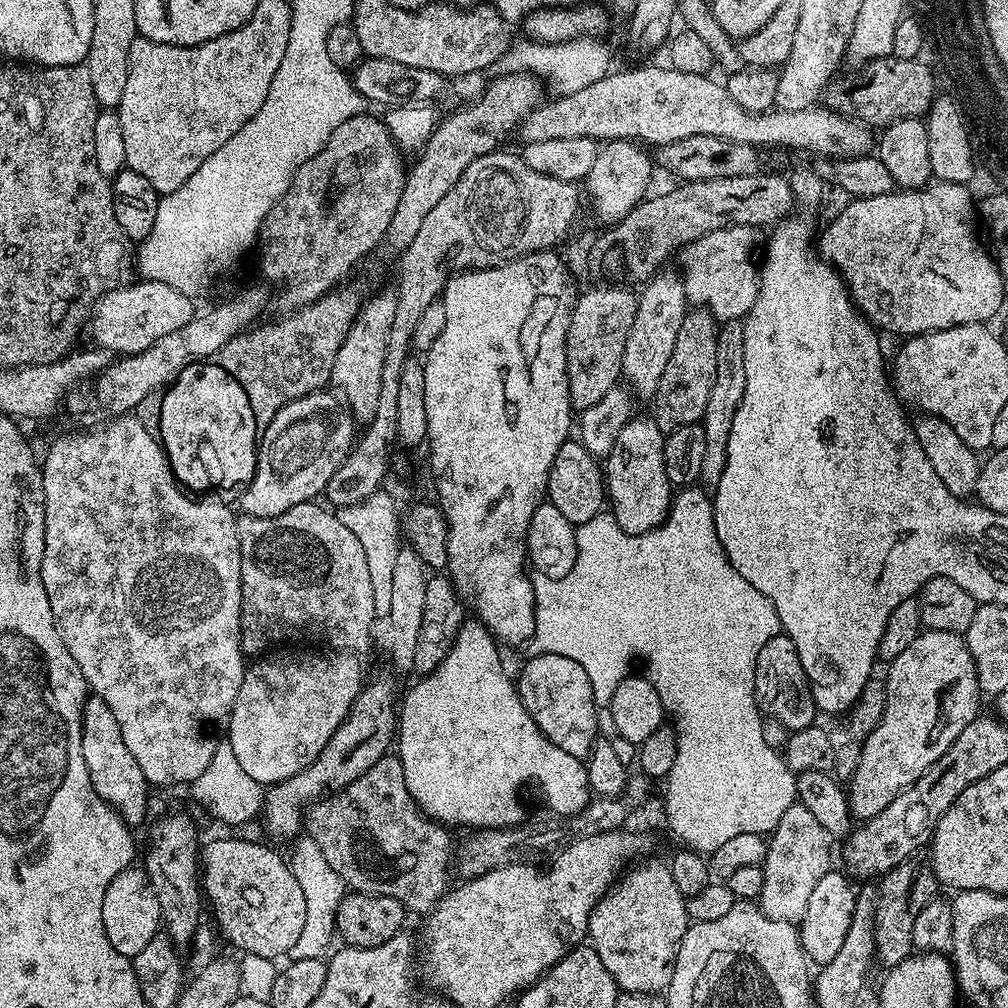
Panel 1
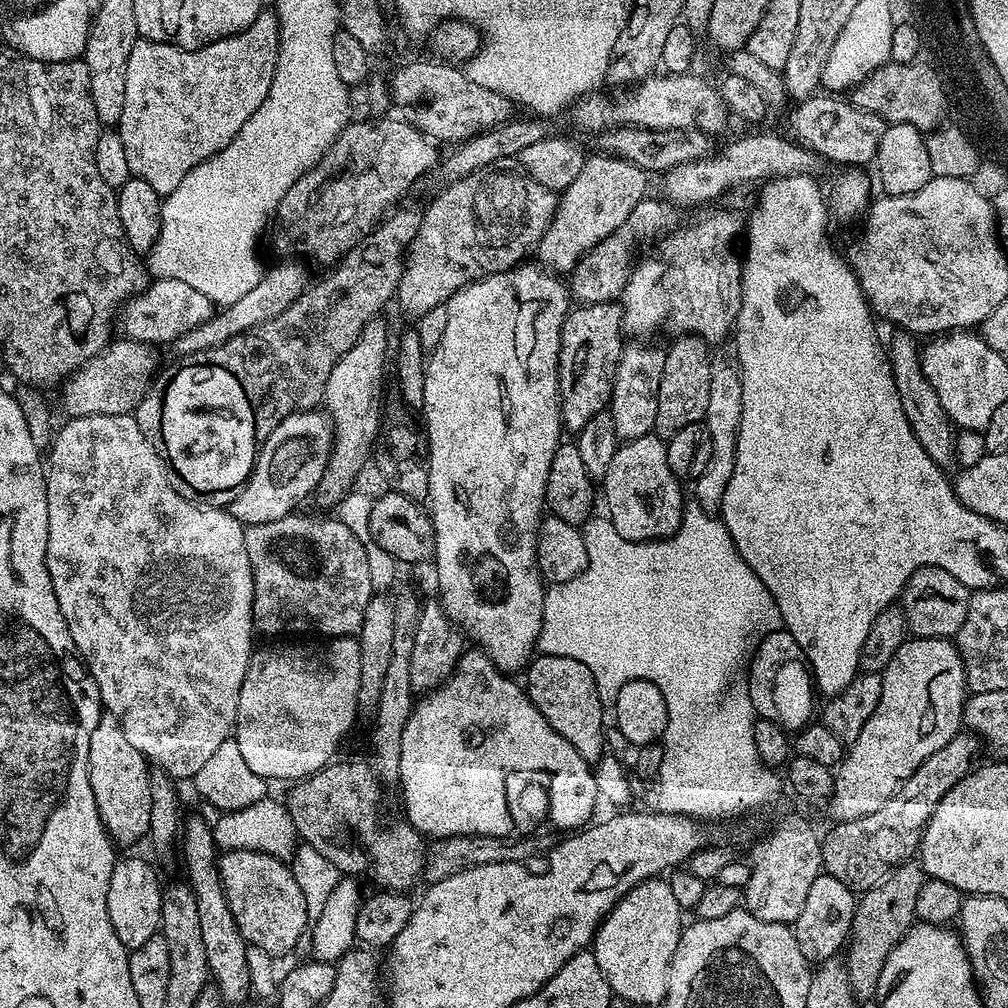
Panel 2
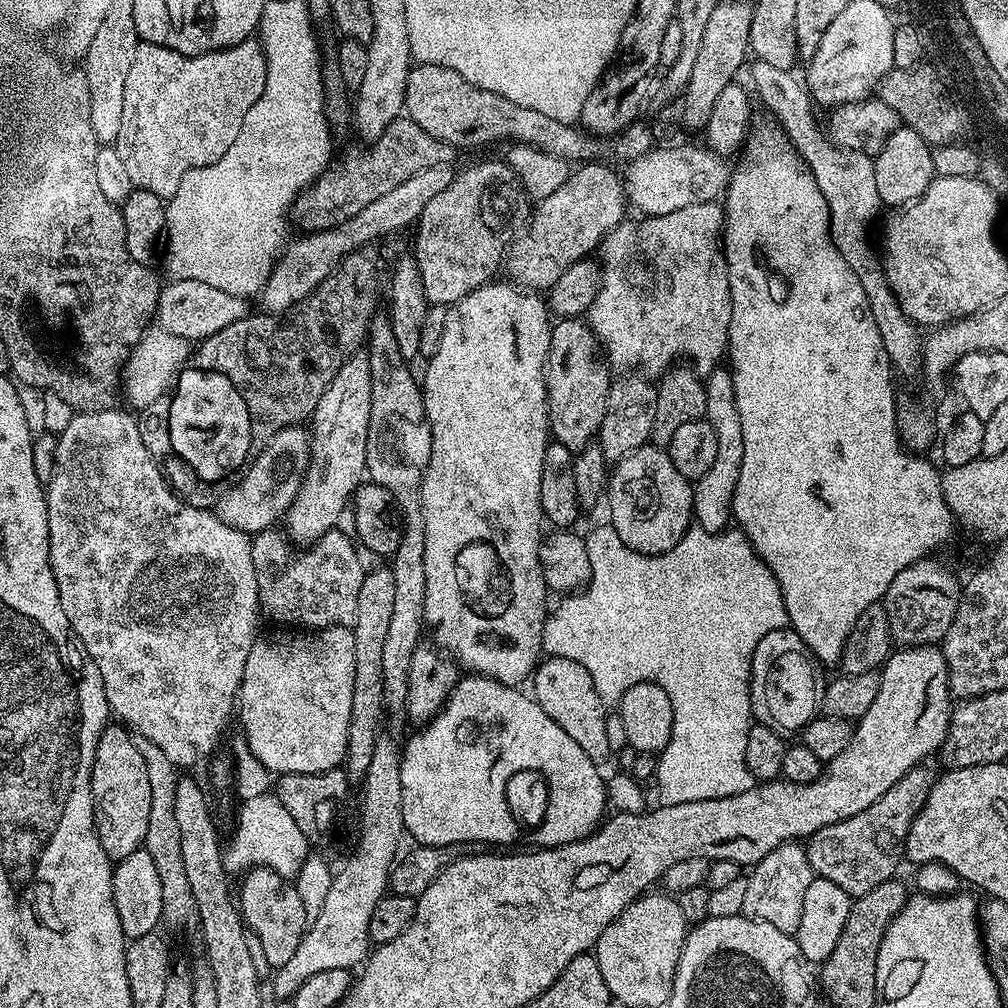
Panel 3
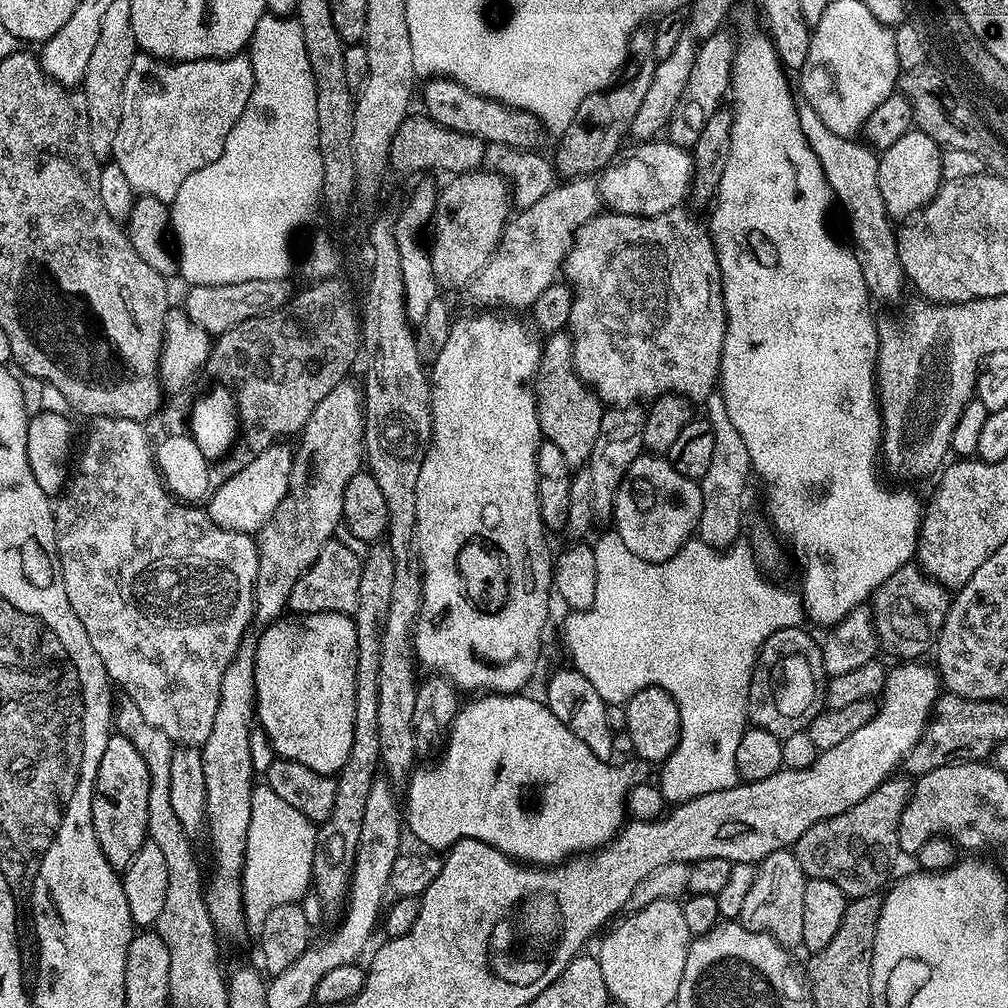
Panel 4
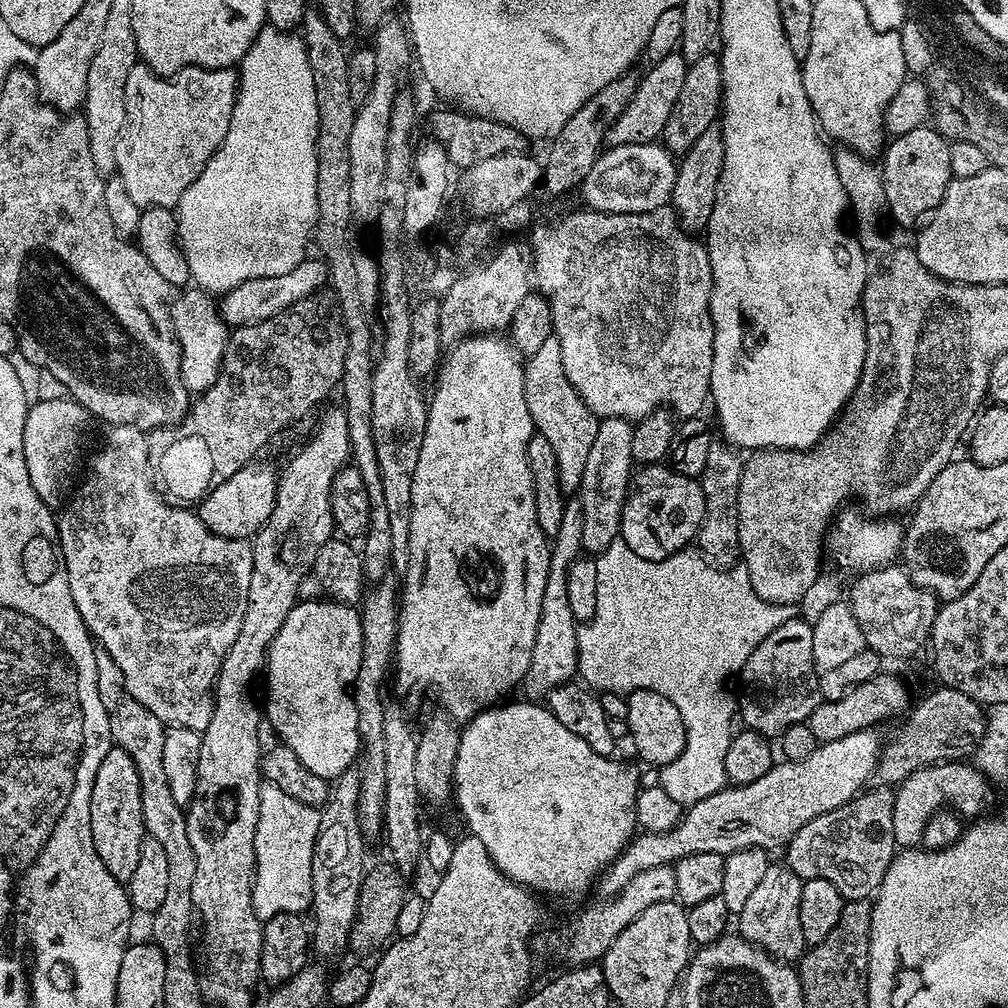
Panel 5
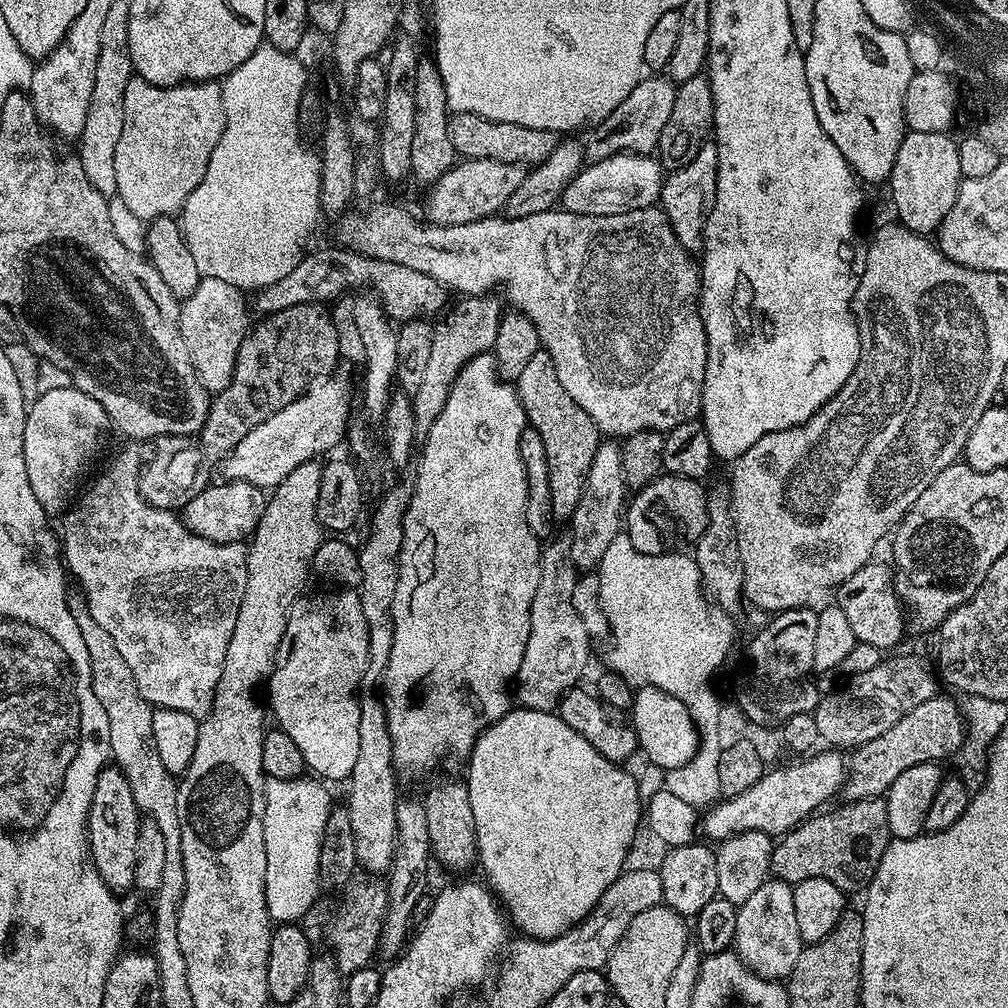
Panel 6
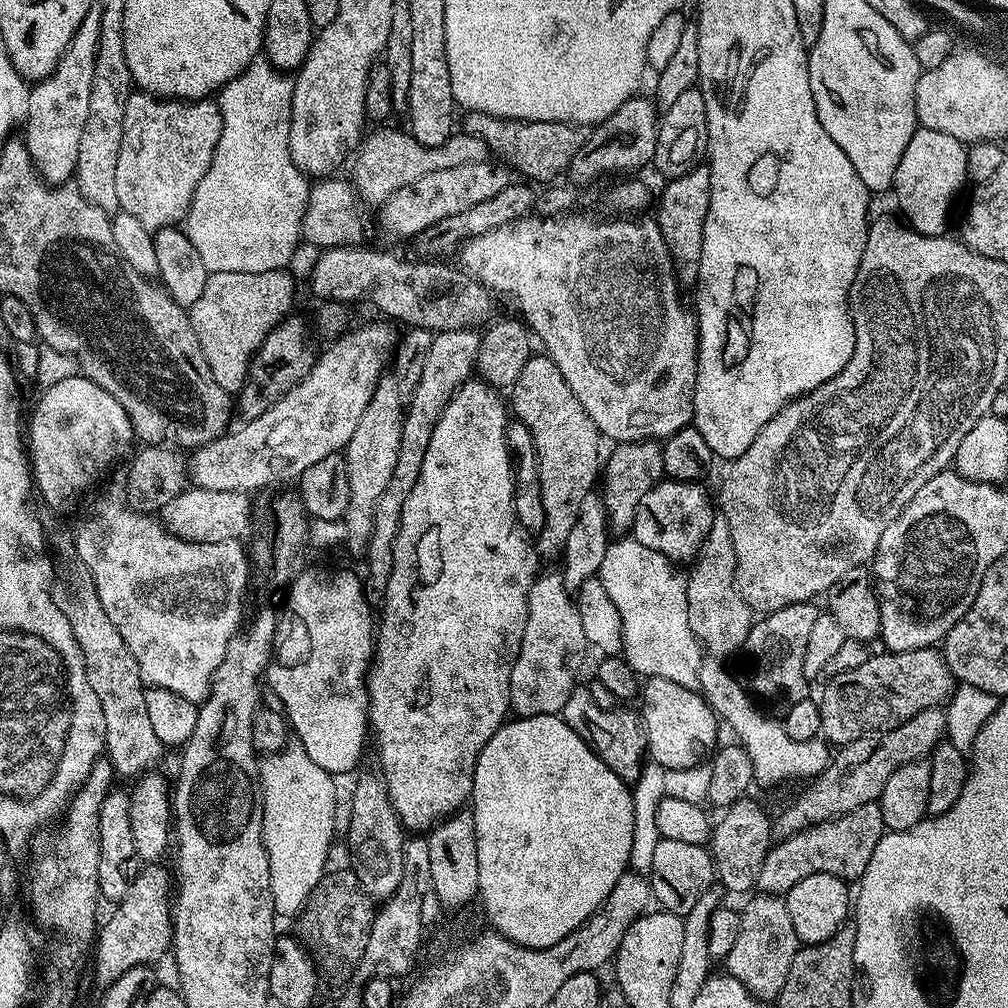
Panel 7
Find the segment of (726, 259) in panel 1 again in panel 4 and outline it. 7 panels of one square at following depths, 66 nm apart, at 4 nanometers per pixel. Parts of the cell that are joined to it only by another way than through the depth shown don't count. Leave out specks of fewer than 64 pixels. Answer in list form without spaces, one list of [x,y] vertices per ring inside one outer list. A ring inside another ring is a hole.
[[[679,206],[653,216],[631,216],[611,210],[605,211],[576,231],[576,236],[572,239],[572,248],[564,255],[562,276],[568,287],[572,289],[572,305],[566,325],[567,331],[572,337],[572,365],[580,376],[581,382],[587,384],[605,405],[623,406],[637,402],[651,402],[657,396],[669,394],[685,396],[693,402],[703,402],[707,400],[711,392],[717,391],[722,342],[726,334],[722,278],[716,251],[712,245],[712,237],[707,227],[703,223],[699,224],[685,208]]]

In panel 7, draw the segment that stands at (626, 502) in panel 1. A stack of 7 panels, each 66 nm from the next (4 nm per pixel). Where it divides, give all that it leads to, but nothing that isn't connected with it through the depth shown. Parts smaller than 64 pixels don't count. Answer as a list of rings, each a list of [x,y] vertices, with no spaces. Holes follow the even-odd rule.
[[[661,479],[659,484],[646,490],[646,498],[638,502],[638,514],[630,529],[631,535],[642,542],[642,546],[661,552],[670,561],[695,561],[706,534],[710,534],[714,515],[713,497],[712,500],[708,497],[704,486],[690,480]]]

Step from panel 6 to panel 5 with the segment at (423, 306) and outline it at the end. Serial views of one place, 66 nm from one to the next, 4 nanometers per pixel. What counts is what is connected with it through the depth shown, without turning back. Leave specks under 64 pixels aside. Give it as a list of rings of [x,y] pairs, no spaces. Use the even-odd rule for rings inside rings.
[[[306,258],[286,274],[278,274],[274,278],[250,278],[250,282],[234,286],[219,297],[218,311],[223,316],[225,324],[229,326],[262,322],[294,306],[294,302],[302,302],[302,298],[306,298],[311,292],[321,291],[329,280],[329,265],[323,259]]]

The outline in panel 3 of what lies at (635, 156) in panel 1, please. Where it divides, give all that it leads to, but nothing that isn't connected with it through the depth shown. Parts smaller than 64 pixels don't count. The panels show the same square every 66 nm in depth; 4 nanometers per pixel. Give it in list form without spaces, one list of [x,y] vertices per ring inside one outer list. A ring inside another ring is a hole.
[[[584,162],[577,170],[569,171],[566,182],[554,190],[554,194],[539,201],[527,221],[526,227],[512,241],[506,257],[507,279],[529,290],[548,290],[562,274],[568,272],[570,266],[574,266],[589,254],[595,253],[600,247],[600,241],[616,224],[625,219],[626,197],[625,185],[621,177],[616,177],[616,172],[604,162]]]

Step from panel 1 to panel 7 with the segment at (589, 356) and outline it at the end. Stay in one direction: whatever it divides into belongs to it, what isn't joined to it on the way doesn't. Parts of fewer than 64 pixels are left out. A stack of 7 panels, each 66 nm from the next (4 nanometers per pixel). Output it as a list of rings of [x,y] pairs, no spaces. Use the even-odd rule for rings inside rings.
[[[533,354],[522,366],[522,374],[512,383],[510,389],[510,412],[515,419],[520,420],[530,430],[534,438],[534,450],[538,458],[538,482],[542,490],[542,510],[546,510],[546,522],[542,530],[535,537],[537,553],[541,557],[559,557],[564,550],[566,538],[570,538],[570,530],[574,522],[578,522],[578,510],[582,510],[582,502],[593,491],[592,483],[597,483],[602,472],[602,452],[600,456],[600,443],[602,437],[590,414],[582,410],[582,402],[574,398],[574,390],[566,386],[566,378],[562,378],[562,370],[546,354]]]

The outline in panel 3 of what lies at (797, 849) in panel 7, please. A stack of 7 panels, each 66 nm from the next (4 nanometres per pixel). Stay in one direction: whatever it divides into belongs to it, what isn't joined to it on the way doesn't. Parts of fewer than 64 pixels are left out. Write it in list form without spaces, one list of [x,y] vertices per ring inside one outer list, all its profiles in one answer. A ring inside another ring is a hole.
[[[917,766],[902,774],[902,778],[898,778],[874,806],[866,806],[862,814],[822,826],[822,830],[807,837],[806,851],[813,873],[834,882],[834,886],[842,886],[853,898],[893,879],[897,875],[896,863],[902,860],[906,834],[932,789],[934,772],[924,767],[928,766]]]

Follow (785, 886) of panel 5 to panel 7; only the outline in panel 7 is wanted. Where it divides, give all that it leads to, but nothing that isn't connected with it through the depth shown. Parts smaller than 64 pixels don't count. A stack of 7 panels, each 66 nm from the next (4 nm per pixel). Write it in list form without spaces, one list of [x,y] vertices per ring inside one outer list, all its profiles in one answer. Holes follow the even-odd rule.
[[[756,894],[750,899],[745,908],[741,909],[737,941],[725,957],[724,966],[727,966],[727,973],[742,981],[755,998],[762,1002],[772,1002],[786,984],[790,965],[800,943],[787,901],[783,897]]]

